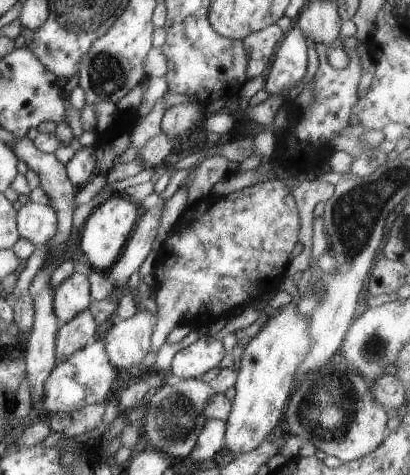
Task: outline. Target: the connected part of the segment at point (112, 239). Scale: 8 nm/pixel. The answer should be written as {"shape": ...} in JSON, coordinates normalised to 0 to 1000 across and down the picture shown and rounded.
{"shape":[[[263,415],[254,427],[224,440],[215,461],[193,484],[185,507],[195,528],[212,541],[222,566],[256,575],[273,560],[273,554],[295,537],[307,507],[329,480],[332,461],[337,461],[332,432],[293,415]]]}

